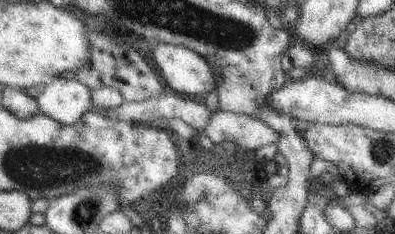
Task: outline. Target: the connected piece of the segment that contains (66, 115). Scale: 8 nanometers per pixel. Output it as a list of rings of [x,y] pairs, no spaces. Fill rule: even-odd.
[[[67,74],[55,78],[46,84],[37,97],[38,112],[47,115],[64,125],[76,125],[86,113],[94,110],[91,89]]]

